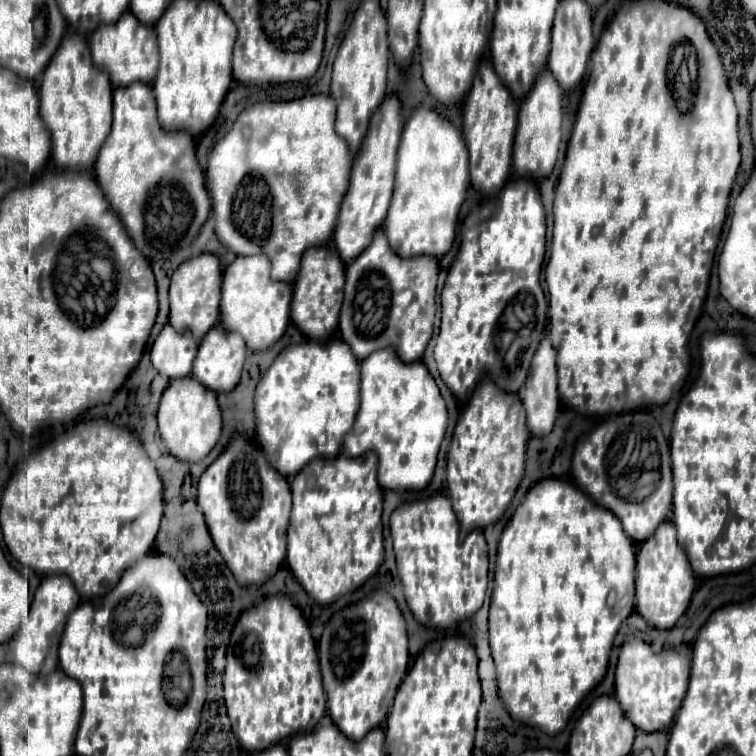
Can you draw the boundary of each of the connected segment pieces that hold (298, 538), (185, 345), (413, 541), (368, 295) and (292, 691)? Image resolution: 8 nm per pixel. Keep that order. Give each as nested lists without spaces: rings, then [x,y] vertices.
[[[376,453],[368,457],[316,457],[302,467],[290,481],[292,487],[292,515],[288,527],[288,553],[286,561],[298,583],[320,605],[328,605],[342,595],[360,587],[370,575],[374,575],[384,561],[382,545],[382,495],[376,481]]]
[[[166,323],[152,345],[152,365],[168,379],[186,377],[192,373],[196,349],[198,343],[192,333],[188,333],[188,329],[180,333],[170,323]]]
[[[436,493],[426,499],[406,501],[402,503],[390,517],[390,533],[394,539],[394,553],[396,553],[396,565],[398,575],[404,585],[406,603],[412,611],[412,615],[428,627],[450,627],[452,623],[458,623],[470,615],[474,615],[486,597],[488,589],[488,547],[482,531],[474,529],[466,533],[464,539],[460,539],[460,523],[458,517],[448,501],[446,495]]]
[[[376,229],[372,245],[368,245],[352,265],[346,265],[344,305],[340,311],[338,331],[356,359],[362,361],[384,347],[394,347],[406,363],[420,359],[434,329],[436,279],[436,257],[418,255],[404,259],[390,249],[384,229]]]
[[[264,597],[260,605],[248,609],[248,613],[242,613],[236,621],[226,649],[224,701],[232,731],[238,737],[240,745],[248,751],[266,749],[300,731],[310,731],[326,715],[326,695],[322,689],[316,643],[310,635],[306,619],[302,617],[302,611],[288,597]]]

